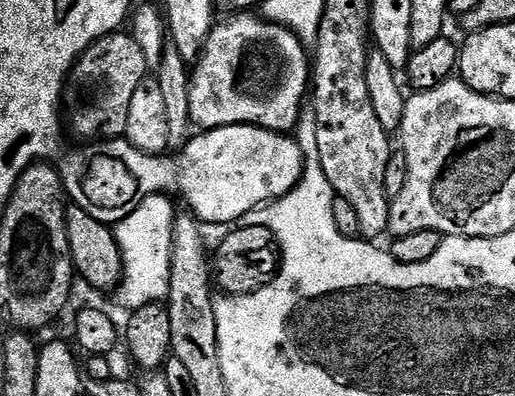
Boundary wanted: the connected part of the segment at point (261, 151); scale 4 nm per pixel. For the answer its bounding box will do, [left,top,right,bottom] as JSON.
[58,123,304,225]

